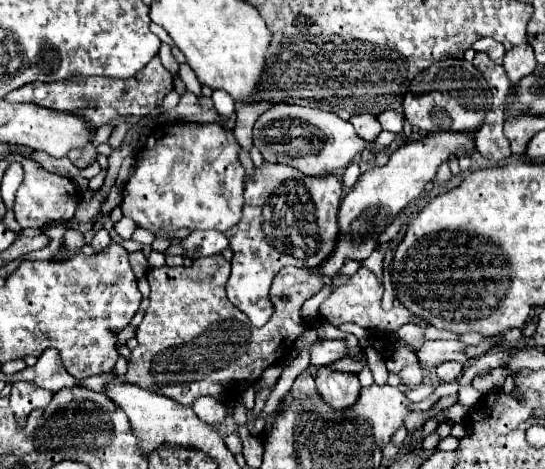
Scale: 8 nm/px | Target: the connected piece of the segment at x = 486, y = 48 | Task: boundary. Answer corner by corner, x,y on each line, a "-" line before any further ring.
492,37
478,39
478,41
472,45
472,49
474,49
474,51
484,51
484,53
488,53
488,55
490,55
490,59
492,59
494,63
498,63
498,65
502,63
504,53
506,53
504,45
502,45
502,43
498,43
498,41
492,41

